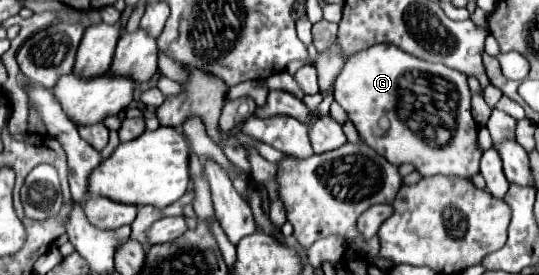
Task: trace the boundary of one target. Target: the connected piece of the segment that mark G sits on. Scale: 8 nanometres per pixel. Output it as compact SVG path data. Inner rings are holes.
M374 44L354 56L350 56L334 82L334 100L346 110L348 118L356 124L362 140L374 148L380 156L384 156L390 164L402 166L412 164L420 176L458 176L470 180L480 172L480 156L482 150L478 146L478 124L472 118L470 108L470 90L466 82L466 74L450 70L442 64L422 62L420 58L412 58L404 50L392 44ZM410 122L420 124L420 128L410 126ZM430 122L440 122L450 132L450 142L446 146L436 146L424 136L424 126Z

